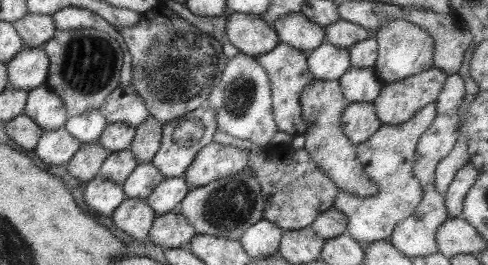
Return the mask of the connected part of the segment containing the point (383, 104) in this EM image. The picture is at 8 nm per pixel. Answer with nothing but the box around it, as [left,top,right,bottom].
[372,67,447,126]

